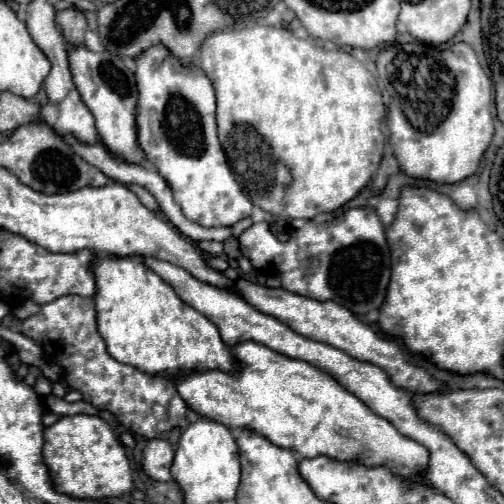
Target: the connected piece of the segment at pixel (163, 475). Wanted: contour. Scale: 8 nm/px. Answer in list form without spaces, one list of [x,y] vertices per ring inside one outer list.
[[[154,438],[144,448],[144,472],[160,482],[170,482],[170,466],[174,458],[174,446],[168,440]]]

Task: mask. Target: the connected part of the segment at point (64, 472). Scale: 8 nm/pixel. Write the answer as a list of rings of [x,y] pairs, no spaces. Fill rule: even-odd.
[[[62,416],[44,430],[44,462],[56,484],[56,490],[74,498],[106,500],[132,492],[132,468],[122,442],[100,416]]]

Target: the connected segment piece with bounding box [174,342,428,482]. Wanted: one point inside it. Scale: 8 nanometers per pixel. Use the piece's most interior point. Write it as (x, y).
(295, 406)

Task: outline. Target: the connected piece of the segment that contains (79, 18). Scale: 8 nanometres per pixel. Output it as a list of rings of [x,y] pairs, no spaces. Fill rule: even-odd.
[[[78,8],[58,10],[56,24],[60,26],[60,32],[68,44],[84,44],[86,18],[84,18],[82,10],[78,10]]]

